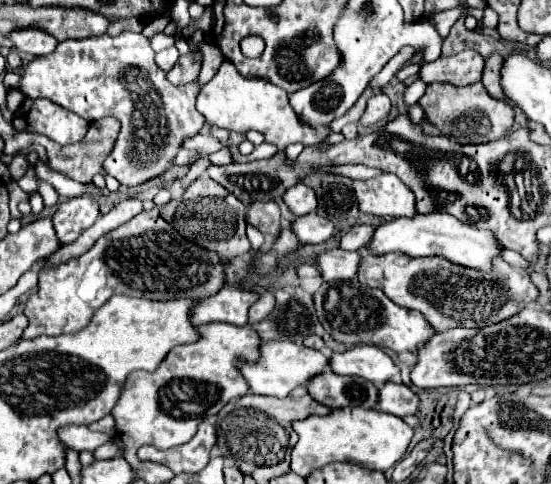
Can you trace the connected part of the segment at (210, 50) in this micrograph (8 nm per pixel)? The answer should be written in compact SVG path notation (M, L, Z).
M203 42L198 45L198 48L203 52L204 60L202 62L201 70L197 79L201 87L215 76L220 65L223 63L222 60L224 60L221 50L218 48L218 46L212 44L214 43Z

